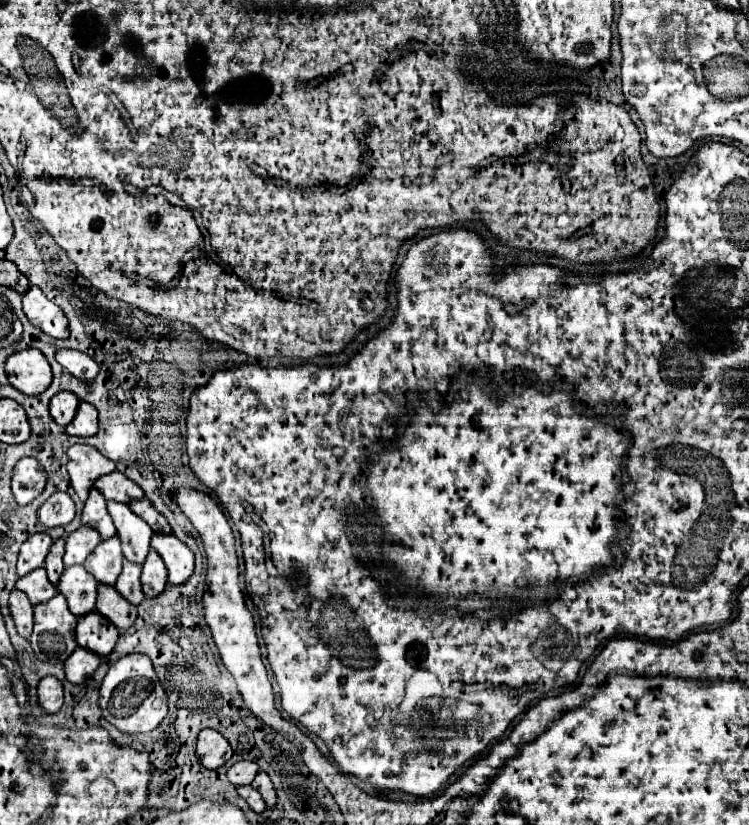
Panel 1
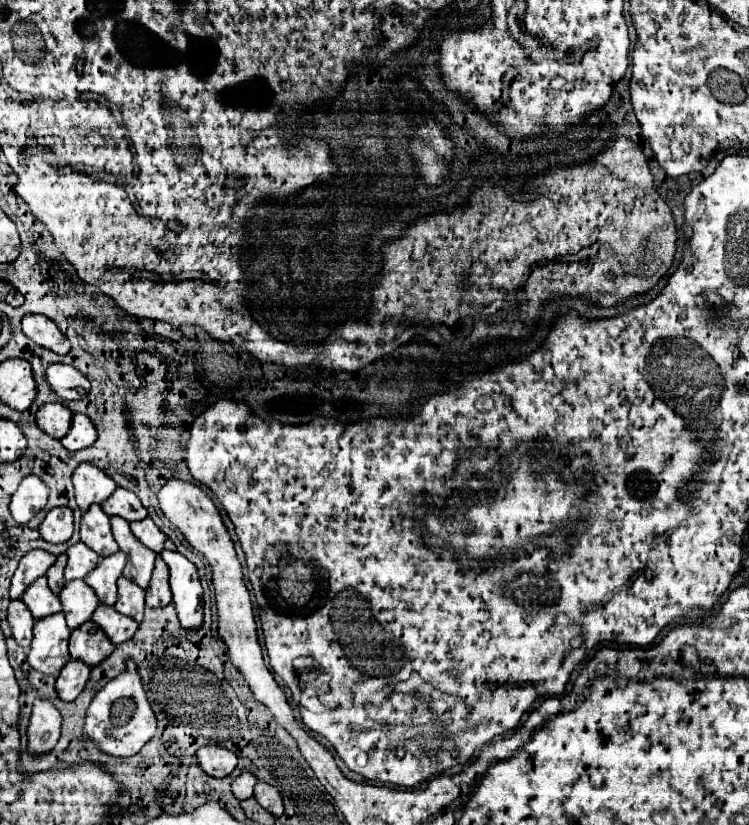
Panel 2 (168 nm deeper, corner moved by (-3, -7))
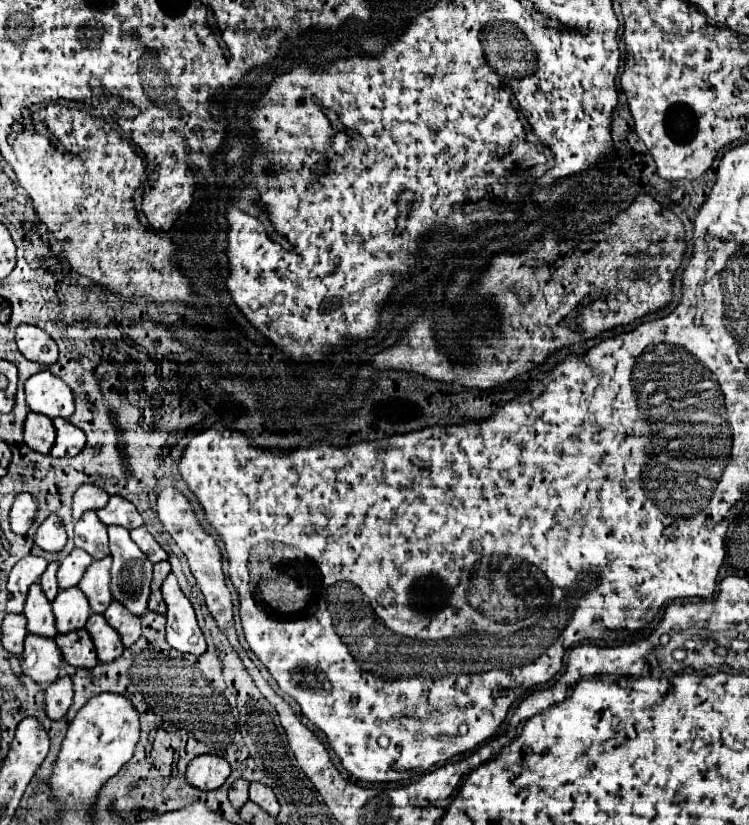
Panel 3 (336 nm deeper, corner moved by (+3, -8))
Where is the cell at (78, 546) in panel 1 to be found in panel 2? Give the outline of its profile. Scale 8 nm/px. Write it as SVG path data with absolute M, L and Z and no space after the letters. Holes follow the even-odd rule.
M81 541L73 547L69 547L67 555L69 555L69 561L65 567L65 581L83 579L99 563L99 555L93 549L89 549L87 545L83 545Z

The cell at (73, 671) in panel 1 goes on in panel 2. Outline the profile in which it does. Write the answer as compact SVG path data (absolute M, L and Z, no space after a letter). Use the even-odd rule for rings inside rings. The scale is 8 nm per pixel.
M71 661L69 665L65 665L57 677L57 683L55 683L55 691L59 695L59 699L63 701L75 701L77 695L83 691L87 679L89 679L89 673L91 673L91 667L81 663L81 661Z

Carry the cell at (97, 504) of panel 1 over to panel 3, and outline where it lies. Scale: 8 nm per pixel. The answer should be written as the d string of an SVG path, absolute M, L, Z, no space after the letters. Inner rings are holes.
M85 512L75 522L75 546L89 552L93 558L105 558L109 554L107 526L97 518L95 512Z

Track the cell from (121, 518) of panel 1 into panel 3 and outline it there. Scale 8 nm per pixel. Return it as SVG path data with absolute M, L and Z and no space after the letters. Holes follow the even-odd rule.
M111 526L109 528L109 542L111 542L111 556L113 556L113 568L111 568L111 592L113 592L113 598L119 600L121 604L125 604L133 614L141 616L147 610L153 562L131 540L127 528Z

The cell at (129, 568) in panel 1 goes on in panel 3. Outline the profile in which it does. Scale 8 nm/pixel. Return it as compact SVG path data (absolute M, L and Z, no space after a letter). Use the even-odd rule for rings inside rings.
M113 600L103 616L119 632L125 646L131 646L141 636L141 618L133 616L127 608L123 608L119 600Z

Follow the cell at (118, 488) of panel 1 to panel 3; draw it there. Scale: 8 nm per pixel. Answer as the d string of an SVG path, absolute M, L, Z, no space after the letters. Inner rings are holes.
M111 496L107 506L97 510L97 516L107 526L117 524L117 526L123 526L123 528L129 528L129 530L139 528L143 524L143 518L137 512L137 508L129 500L121 498L121 496Z

